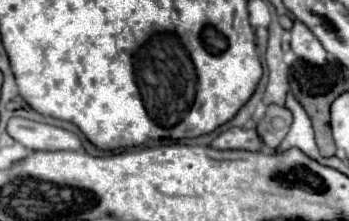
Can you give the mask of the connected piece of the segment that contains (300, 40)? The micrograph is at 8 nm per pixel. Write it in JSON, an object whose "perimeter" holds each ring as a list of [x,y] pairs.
{"perimeter":[[[294,20],[290,34],[292,34],[290,48],[298,58],[308,60],[312,64],[324,64],[326,62],[326,50],[318,42],[318,38],[300,20]]]}

